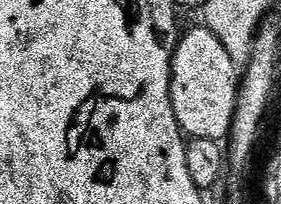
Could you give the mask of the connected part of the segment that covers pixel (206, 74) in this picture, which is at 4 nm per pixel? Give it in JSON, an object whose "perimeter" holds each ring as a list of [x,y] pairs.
{"perimeter":[[[199,28],[181,35],[174,53],[170,95],[176,120],[183,135],[222,142],[229,135],[238,107],[239,67],[232,64],[232,56],[216,40],[211,30]]]}

